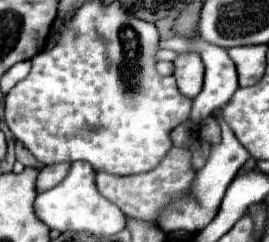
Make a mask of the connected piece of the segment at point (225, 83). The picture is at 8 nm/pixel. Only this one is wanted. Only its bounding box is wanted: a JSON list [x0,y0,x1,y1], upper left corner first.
[162,37,238,123]

